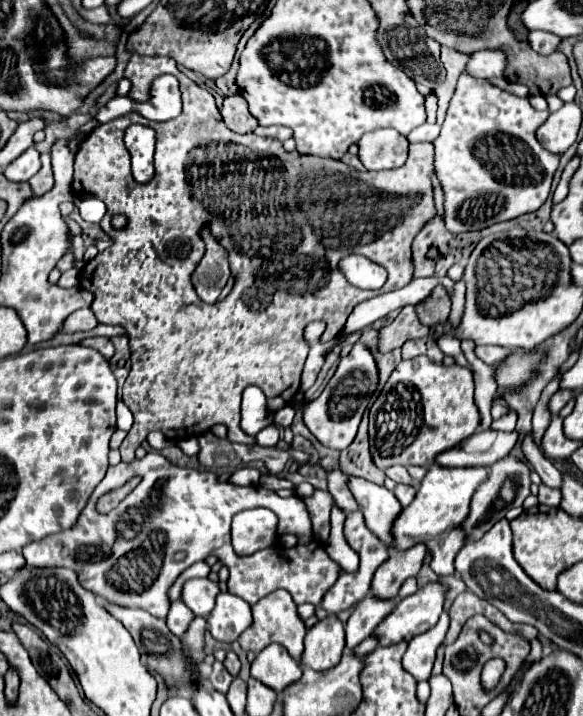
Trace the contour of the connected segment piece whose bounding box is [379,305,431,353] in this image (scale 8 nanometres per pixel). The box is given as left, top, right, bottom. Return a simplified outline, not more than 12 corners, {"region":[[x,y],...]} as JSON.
{"region":[[415,305],[379,329],[379,351],[427,337]]}

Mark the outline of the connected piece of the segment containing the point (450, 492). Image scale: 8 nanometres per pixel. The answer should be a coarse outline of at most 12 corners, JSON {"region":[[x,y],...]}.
{"region":[[431,465],[393,525],[395,549],[423,543],[451,575],[463,521],[489,467]]}

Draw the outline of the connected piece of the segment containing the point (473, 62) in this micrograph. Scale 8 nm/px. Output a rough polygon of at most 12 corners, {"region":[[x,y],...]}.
{"region":[[501,49],[471,55],[465,69],[477,77],[503,77],[507,55]]}

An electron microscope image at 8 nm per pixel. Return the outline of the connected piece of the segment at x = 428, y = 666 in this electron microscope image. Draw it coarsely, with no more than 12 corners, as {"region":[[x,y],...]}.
{"region":[[449,611],[409,641],[403,667],[417,681],[431,677],[435,651],[449,629]]}

